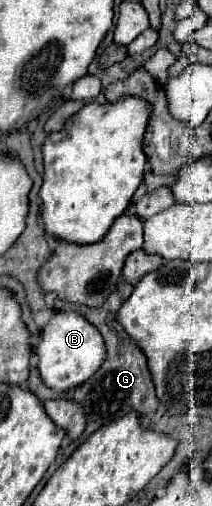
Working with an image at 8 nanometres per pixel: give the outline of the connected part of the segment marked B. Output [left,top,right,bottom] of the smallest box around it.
[34,312,104,392]

